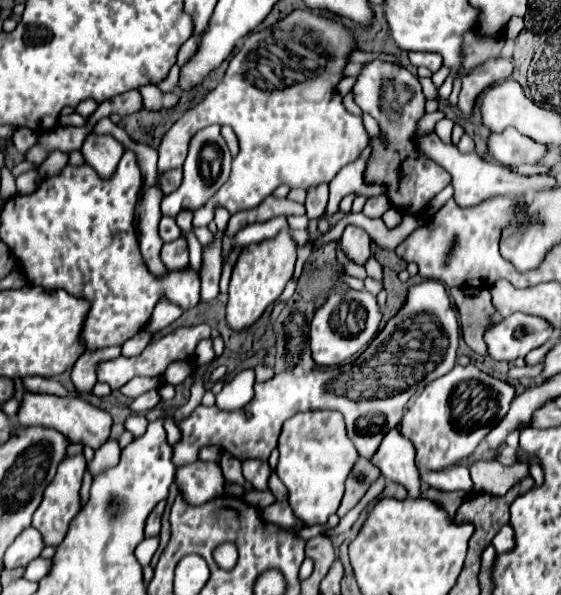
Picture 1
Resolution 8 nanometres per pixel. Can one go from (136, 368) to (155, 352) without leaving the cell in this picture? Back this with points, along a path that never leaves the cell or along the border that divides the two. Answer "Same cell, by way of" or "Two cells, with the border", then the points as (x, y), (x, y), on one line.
Same cell, by way of (148, 364)

